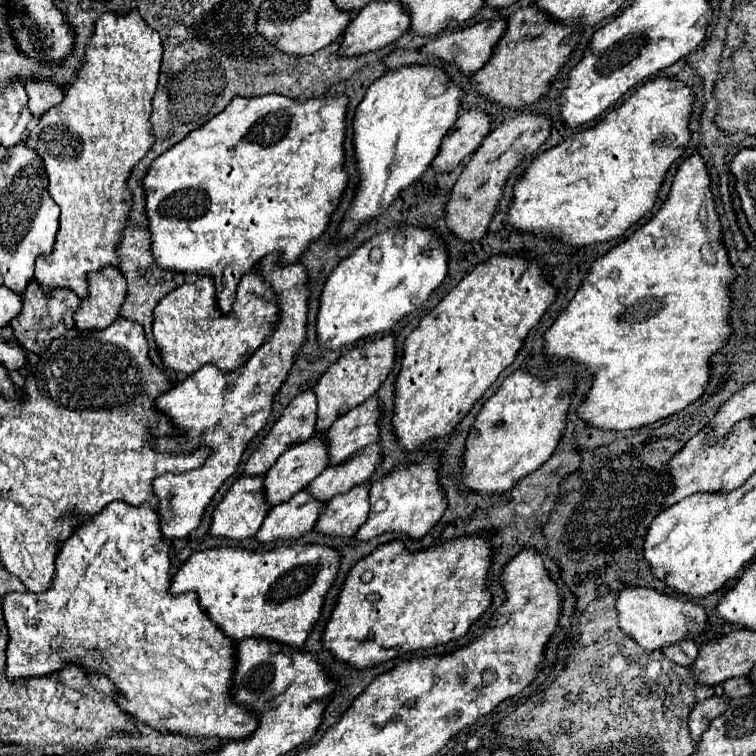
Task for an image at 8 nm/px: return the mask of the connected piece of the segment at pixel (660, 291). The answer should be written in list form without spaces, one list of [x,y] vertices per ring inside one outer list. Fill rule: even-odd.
[[[694,153],[694,155],[686,157],[680,163],[680,167],[676,169],[674,179],[672,179],[672,187],[670,187],[670,195],[662,203],[662,207],[652,215],[650,221],[640,225],[628,239],[624,239],[620,245],[616,245],[614,249],[610,249],[606,255],[598,257],[590,265],[586,277],[582,279],[582,285],[576,291],[576,297],[570,301],[570,305],[564,309],[564,313],[558,315],[554,325],[544,333],[544,357],[548,363],[572,359],[574,363],[580,363],[590,373],[590,389],[588,389],[584,401],[580,403],[580,407],[576,411],[578,417],[594,429],[626,431],[626,429],[640,429],[640,427],[646,427],[646,425],[656,423],[660,419],[666,419],[668,415],[678,413],[686,405],[694,403],[704,393],[706,383],[708,383],[708,375],[710,375],[708,357],[712,353],[716,353],[722,347],[724,339],[730,335],[730,327],[728,327],[728,311],[730,311],[728,283],[732,279],[734,279],[734,271],[730,269],[726,249],[722,245],[720,221],[718,221],[718,213],[716,213],[712,193],[710,193],[710,177],[708,177],[708,171],[706,171],[702,157],[698,153]]]

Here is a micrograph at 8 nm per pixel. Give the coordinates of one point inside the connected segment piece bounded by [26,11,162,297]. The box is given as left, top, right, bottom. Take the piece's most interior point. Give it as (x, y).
(88, 143)

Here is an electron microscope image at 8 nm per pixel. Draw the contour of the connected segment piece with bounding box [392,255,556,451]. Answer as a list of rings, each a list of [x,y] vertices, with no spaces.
[[[494,255],[470,271],[406,337],[400,373],[394,383],[392,427],[400,449],[418,451],[424,443],[442,439],[462,421],[484,391],[514,361],[528,331],[540,321],[546,307],[556,297],[556,289],[544,279],[542,269],[526,259]]]

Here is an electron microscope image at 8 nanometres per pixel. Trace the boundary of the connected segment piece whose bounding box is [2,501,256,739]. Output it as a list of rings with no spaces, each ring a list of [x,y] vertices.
[[[114,501],[106,505],[98,515],[90,517],[88,521],[76,523],[72,529],[72,535],[60,543],[58,555],[56,555],[56,573],[52,579],[52,587],[48,587],[42,593],[6,593],[2,597],[2,609],[4,609],[4,621],[8,627],[8,647],[6,647],[6,675],[8,679],[18,679],[18,677],[40,677],[58,671],[64,663],[76,663],[82,667],[94,667],[102,669],[102,673],[114,683],[118,695],[118,703],[122,703],[122,709],[126,713],[136,715],[140,721],[146,721],[152,727],[164,729],[164,731],[176,731],[184,735],[206,735],[206,737],[218,737],[218,739],[242,739],[250,735],[256,729],[256,719],[244,709],[232,703],[228,687],[232,683],[232,667],[234,667],[234,641],[230,641],[202,611],[198,605],[198,599],[194,593],[182,593],[182,595],[170,595],[168,593],[168,571],[170,571],[170,557],[168,557],[168,547],[162,541],[162,535],[158,531],[158,513],[148,505],[142,503],[138,507]]]

